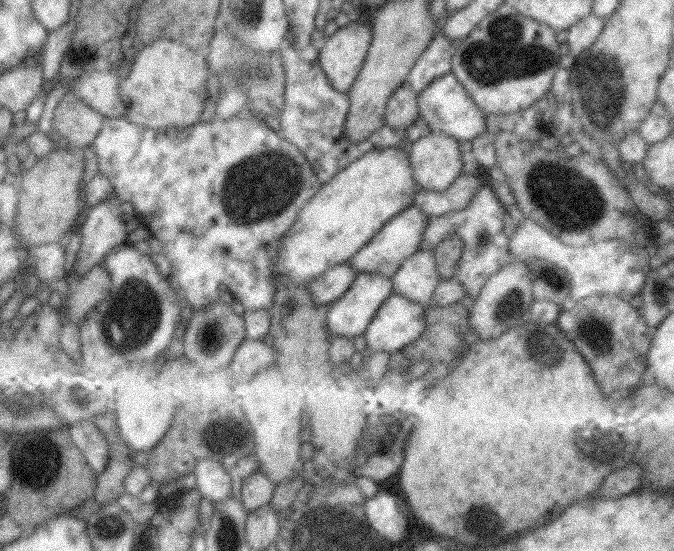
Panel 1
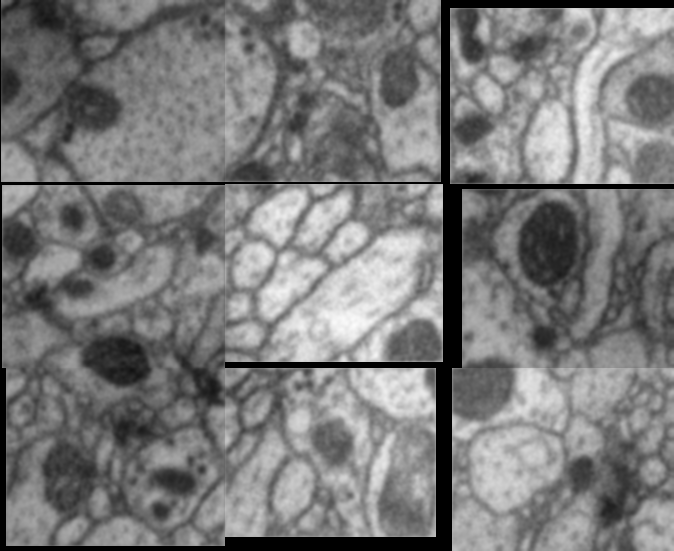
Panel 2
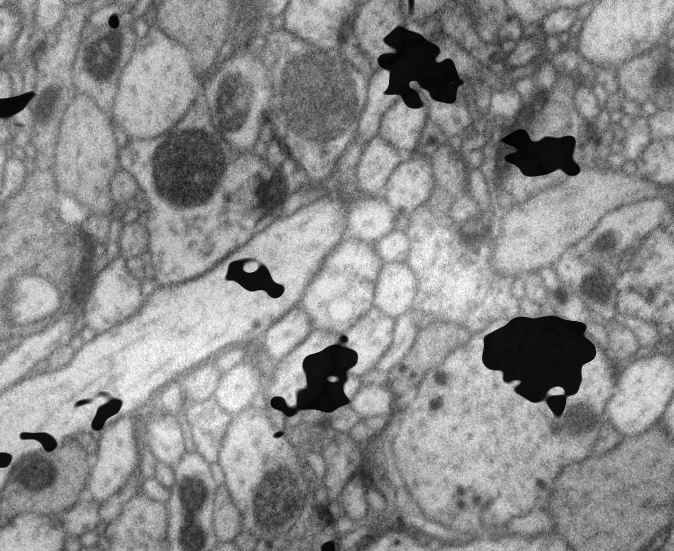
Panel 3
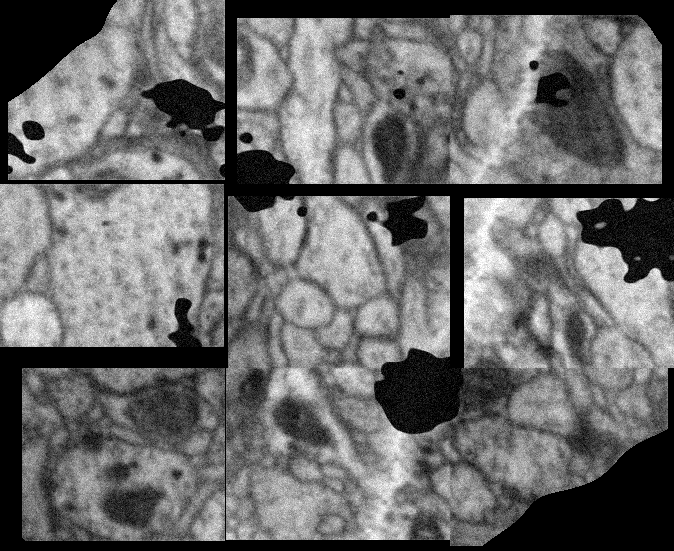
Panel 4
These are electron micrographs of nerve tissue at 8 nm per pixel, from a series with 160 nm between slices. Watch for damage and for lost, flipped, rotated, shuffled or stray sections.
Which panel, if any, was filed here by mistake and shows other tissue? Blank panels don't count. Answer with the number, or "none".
none

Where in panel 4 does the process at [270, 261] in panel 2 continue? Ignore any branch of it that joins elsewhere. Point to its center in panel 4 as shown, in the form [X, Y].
[306, 304]

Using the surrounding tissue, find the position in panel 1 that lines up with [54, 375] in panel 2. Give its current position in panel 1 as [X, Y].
[615, 166]

